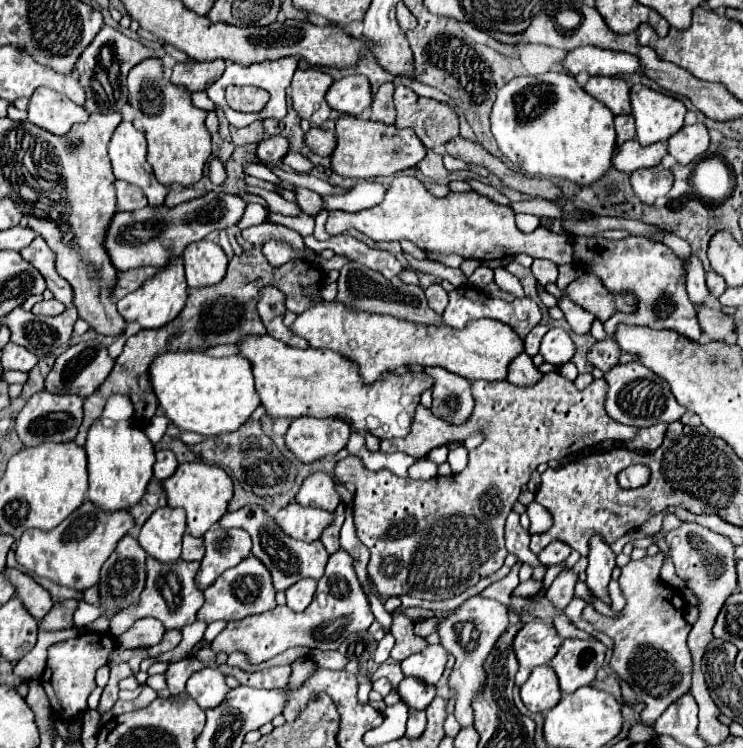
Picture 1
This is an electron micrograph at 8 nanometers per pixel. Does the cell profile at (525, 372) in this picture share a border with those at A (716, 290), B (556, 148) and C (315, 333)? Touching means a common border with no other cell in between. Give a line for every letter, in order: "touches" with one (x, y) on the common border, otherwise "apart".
A: apart
B: apart
C: touches (511, 362)

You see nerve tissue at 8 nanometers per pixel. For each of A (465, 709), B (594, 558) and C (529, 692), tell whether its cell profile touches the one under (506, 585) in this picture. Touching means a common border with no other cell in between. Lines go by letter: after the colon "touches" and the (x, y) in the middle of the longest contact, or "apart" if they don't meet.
A: touches (494, 599)
B: apart
C: apart

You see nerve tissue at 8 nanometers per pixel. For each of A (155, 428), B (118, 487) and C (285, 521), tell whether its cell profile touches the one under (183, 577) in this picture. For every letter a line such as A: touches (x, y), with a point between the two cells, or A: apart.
A: apart
B: apart
C: apart

